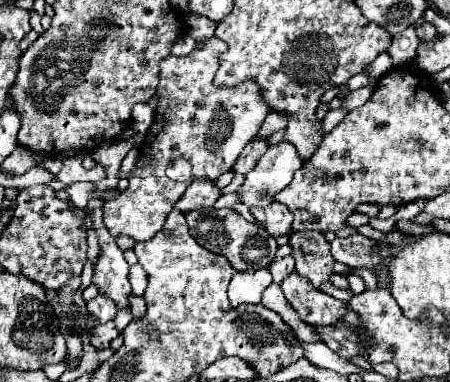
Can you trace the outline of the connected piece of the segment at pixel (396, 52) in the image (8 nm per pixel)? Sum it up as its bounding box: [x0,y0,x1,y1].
[387,24,419,66]

